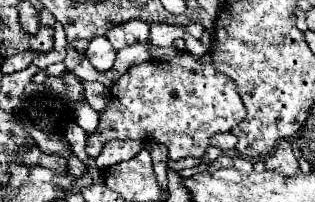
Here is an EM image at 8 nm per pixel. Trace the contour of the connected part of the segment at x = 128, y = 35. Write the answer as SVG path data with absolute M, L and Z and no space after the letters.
M128 20L124 24L118 24L116 28L108 30L106 38L110 40L110 44L120 50L124 46L130 46L130 44L138 44L138 42L148 42L148 36L150 36L150 26L142 20Z

